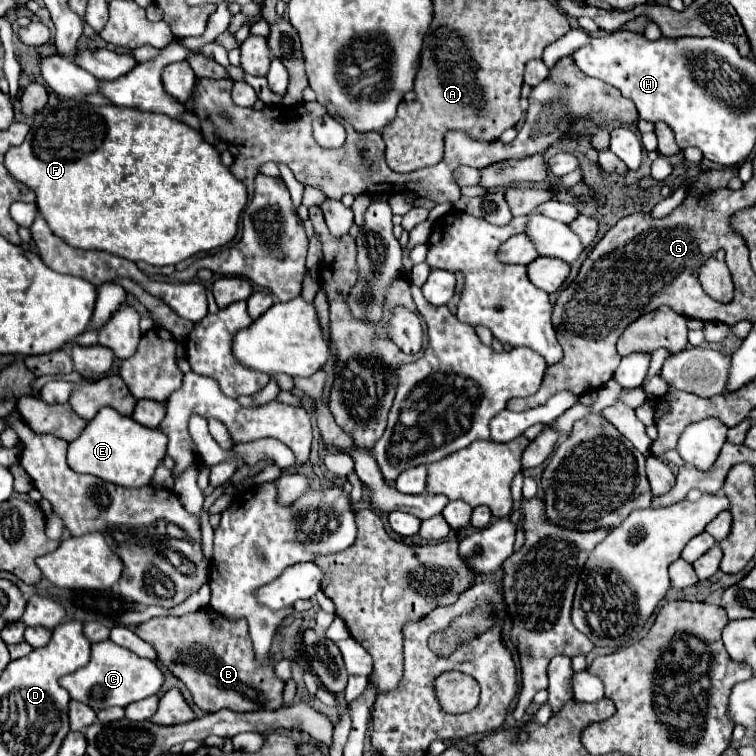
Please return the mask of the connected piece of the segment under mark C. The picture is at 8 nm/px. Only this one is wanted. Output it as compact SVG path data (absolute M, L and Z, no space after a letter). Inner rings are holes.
M111 640L95 642L91 646L91 662L73 674L59 678L59 684L71 694L73 700L91 706L93 710L101 710L107 706L127 706L131 702L153 696L163 686L165 676L153 660L139 658L135 652L129 652Z

